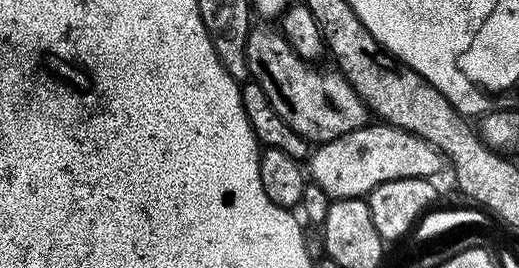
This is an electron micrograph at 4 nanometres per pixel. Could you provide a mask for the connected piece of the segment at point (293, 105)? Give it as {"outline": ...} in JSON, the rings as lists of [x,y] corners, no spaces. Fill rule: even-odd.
{"outline":[[[260,23],[253,27],[246,39],[244,50],[248,76],[258,83],[258,87],[262,87],[262,91],[266,91],[266,99],[270,99],[270,107],[274,107],[274,111],[278,111],[278,115],[282,115],[282,119],[290,123],[294,131],[298,131],[298,135],[302,135],[309,143],[323,143],[338,139],[350,131],[361,129],[362,126],[369,124],[370,114],[364,106],[364,100],[357,95],[354,87],[350,87],[348,80],[339,71],[323,73],[322,70],[315,69],[318,67],[313,62],[304,61],[292,50],[282,32],[267,29],[264,25],[267,24]]]}

